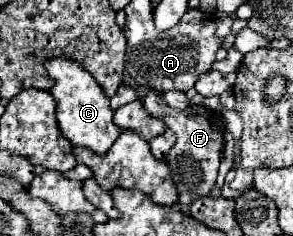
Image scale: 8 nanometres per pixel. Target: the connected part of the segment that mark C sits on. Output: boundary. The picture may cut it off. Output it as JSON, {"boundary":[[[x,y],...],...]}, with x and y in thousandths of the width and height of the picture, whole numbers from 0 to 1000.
{"boundary":[[[167,250],[167,267],[154,267],[154,292],[167,326],[188,335],[188,369],[167,394],[195,428],[195,513],[208,564],[242,597],[249,623],[304,623],[331,657],[358,657],[413,572],[413,547],[386,521],[372,411],[352,394],[331,343],[242,250]]]}

